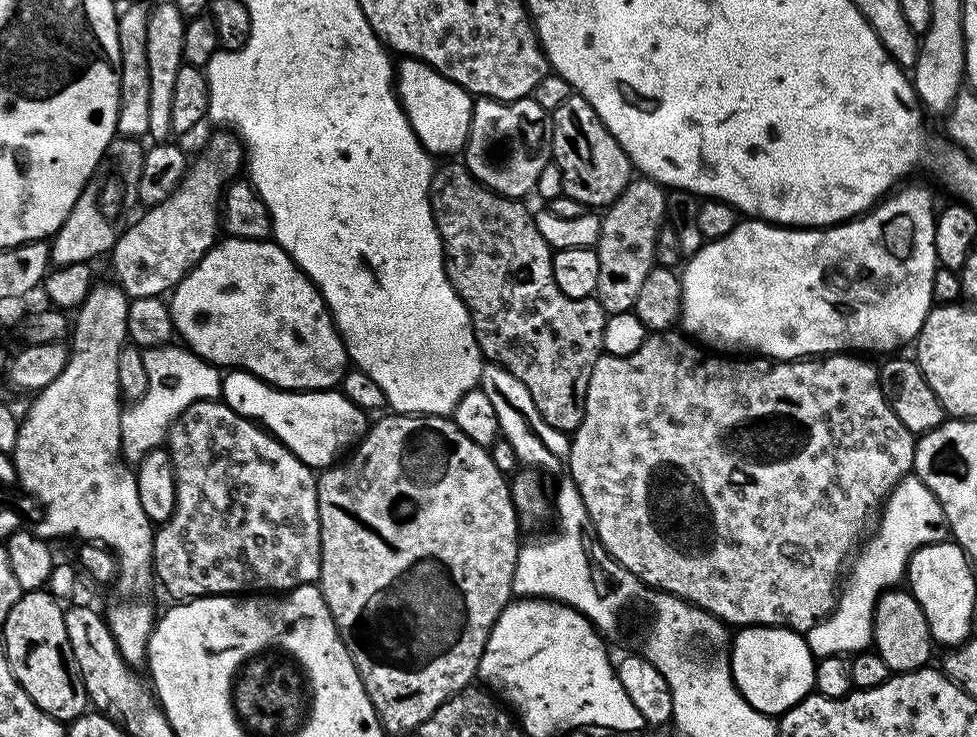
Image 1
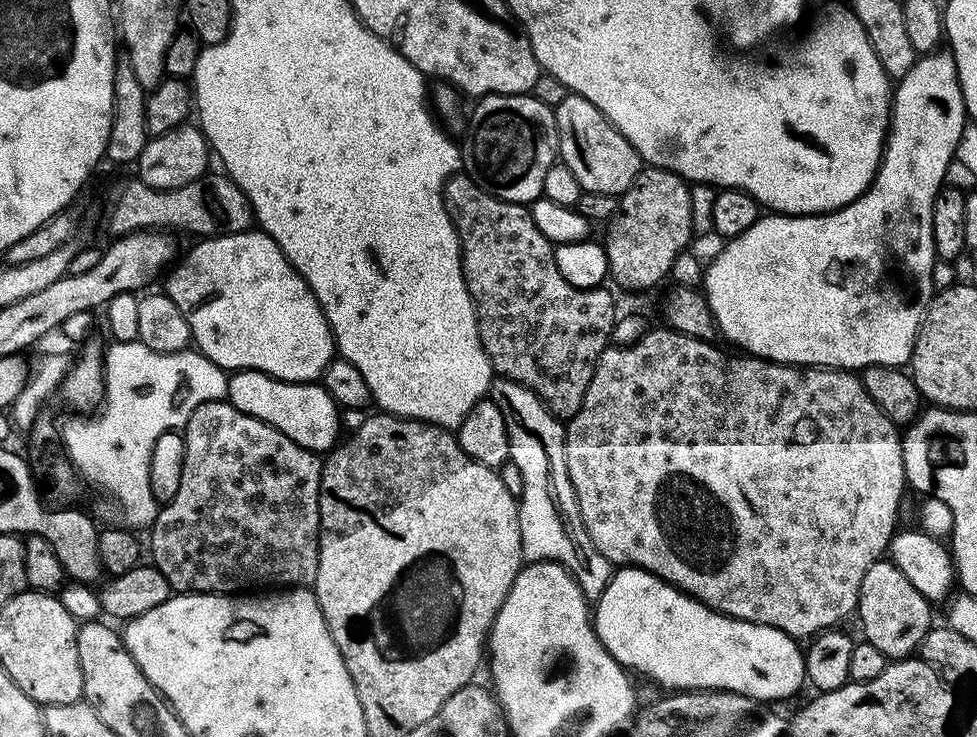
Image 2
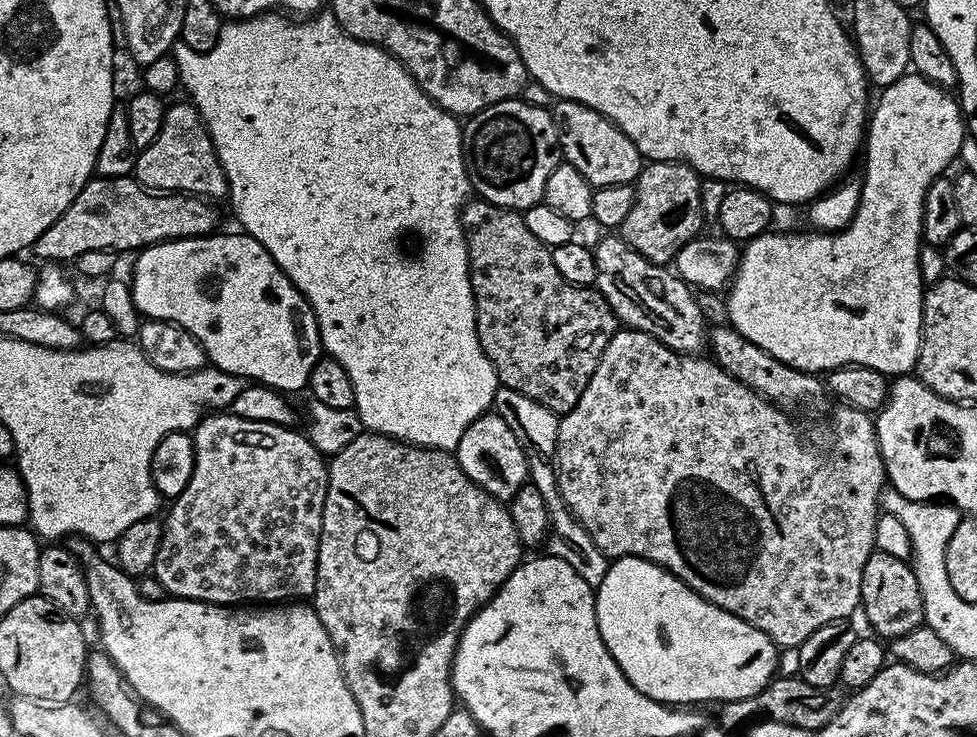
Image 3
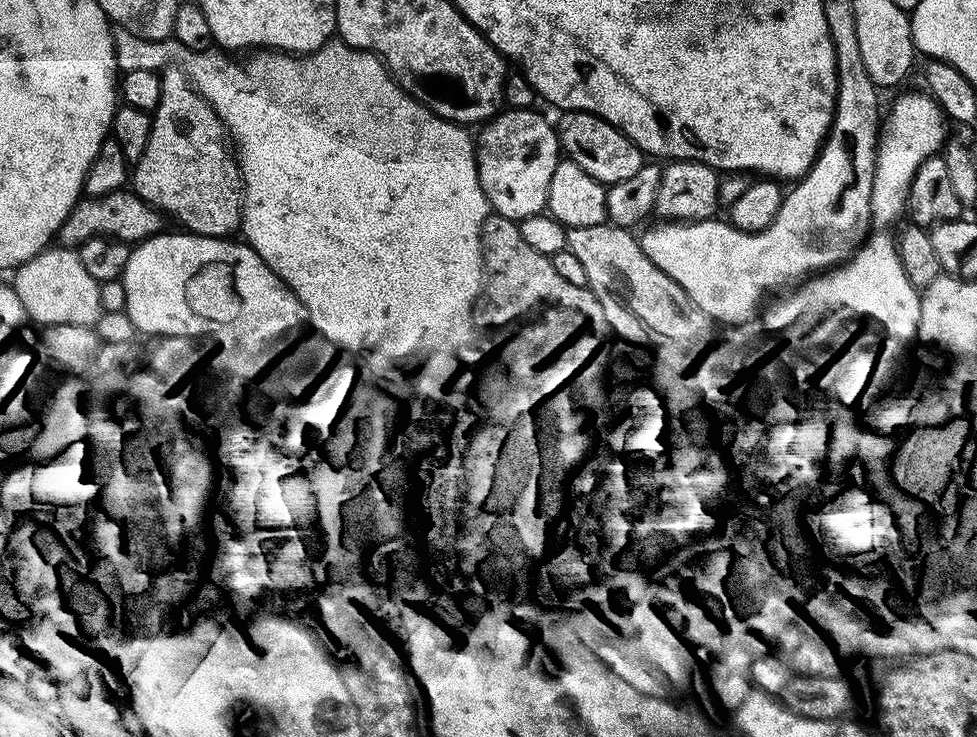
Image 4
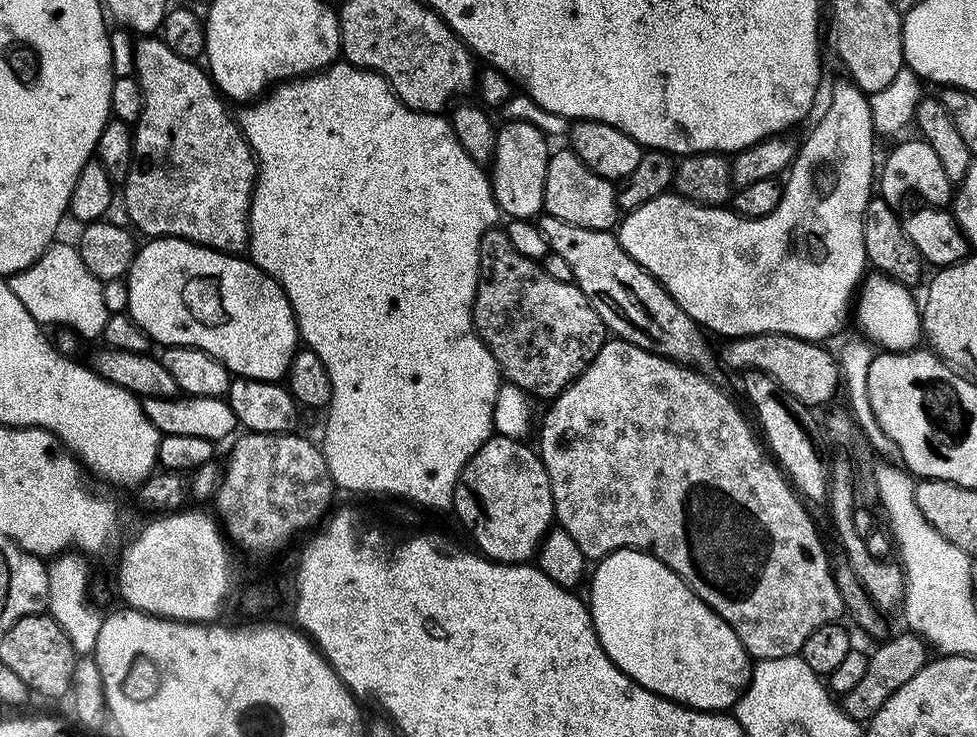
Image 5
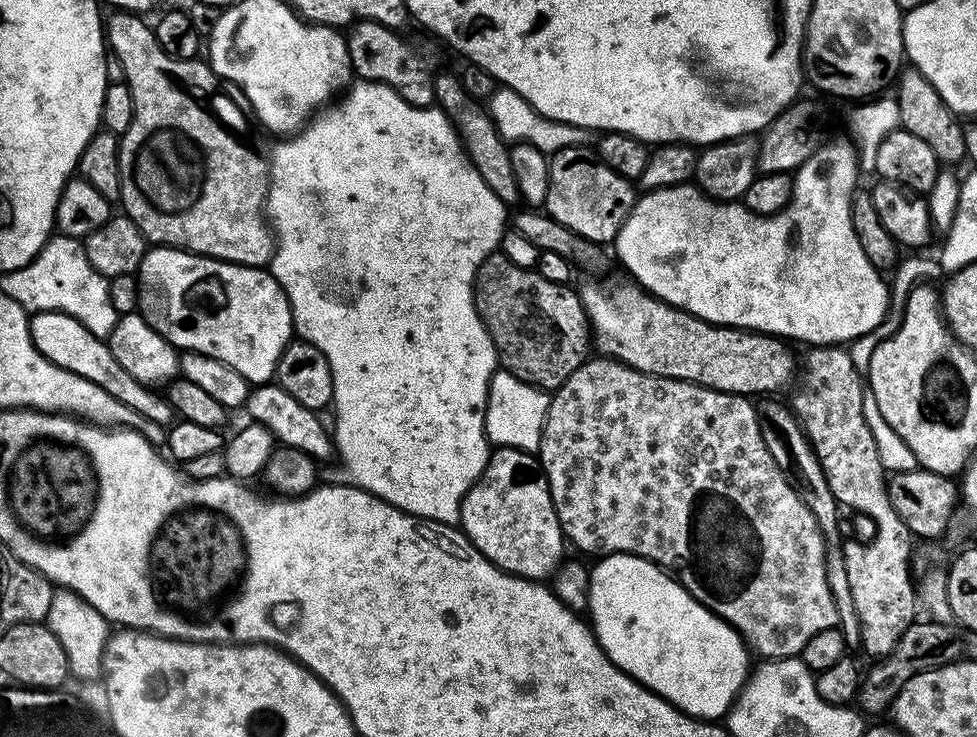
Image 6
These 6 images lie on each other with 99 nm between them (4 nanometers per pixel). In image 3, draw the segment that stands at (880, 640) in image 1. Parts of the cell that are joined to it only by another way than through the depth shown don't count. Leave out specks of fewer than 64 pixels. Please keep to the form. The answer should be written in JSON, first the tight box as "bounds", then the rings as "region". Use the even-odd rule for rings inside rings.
{"bounds":[860,550,924,642],"region":[[[873,550],[866,562],[866,570],[862,570],[860,608],[868,619],[869,626],[873,628],[869,629],[877,637],[888,642],[921,627],[924,624],[924,603],[922,590],[918,586],[916,569],[908,560],[898,558],[894,554]]]}

